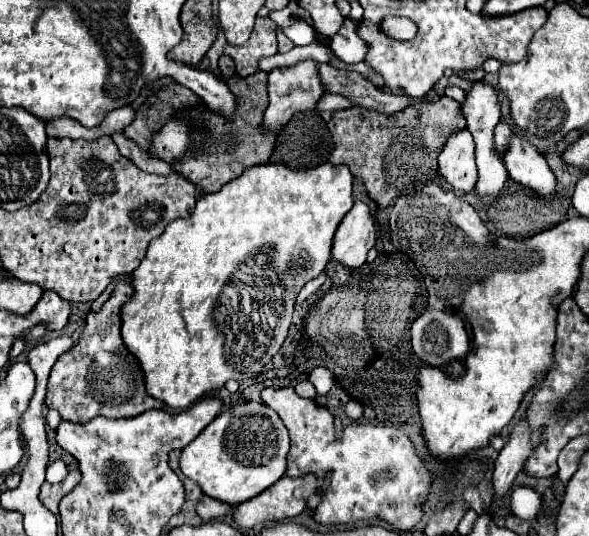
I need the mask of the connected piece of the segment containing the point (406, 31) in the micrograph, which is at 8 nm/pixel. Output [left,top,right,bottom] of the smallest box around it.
[380,16,416,40]

